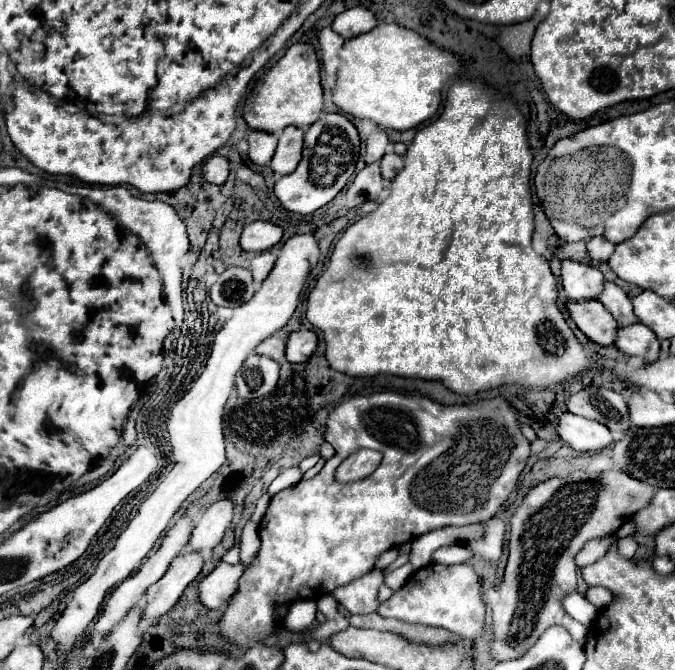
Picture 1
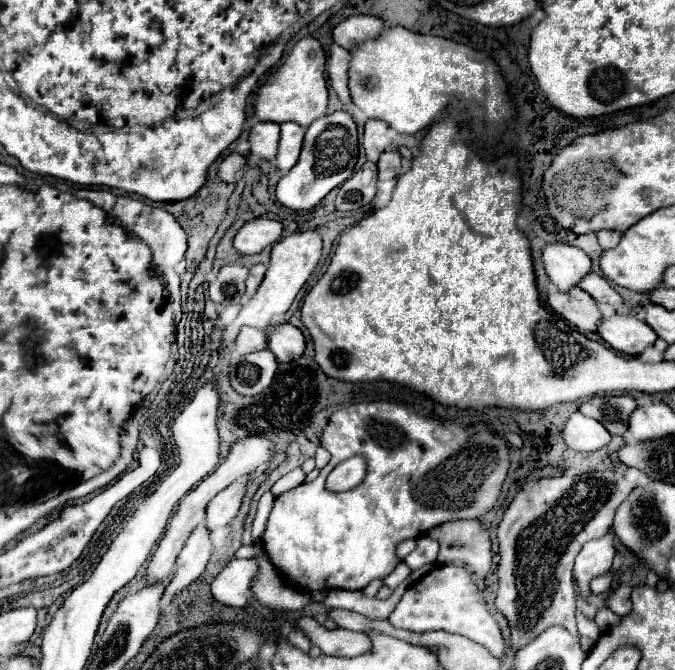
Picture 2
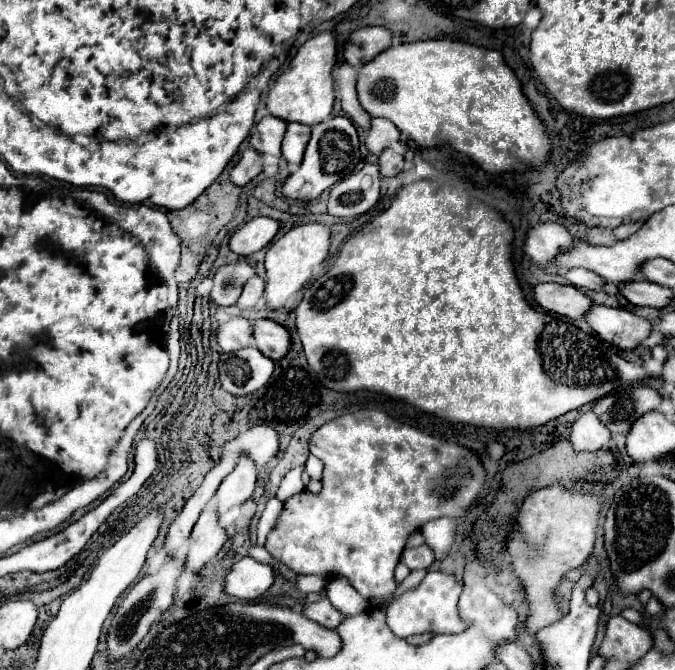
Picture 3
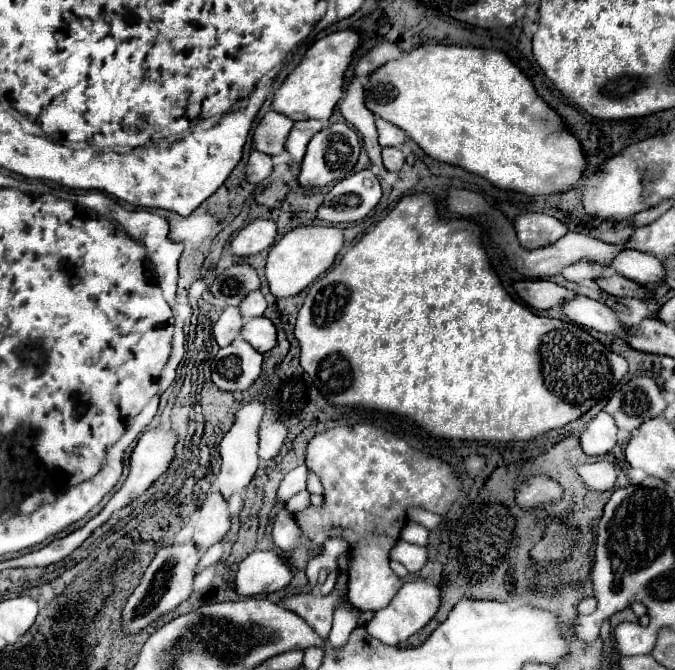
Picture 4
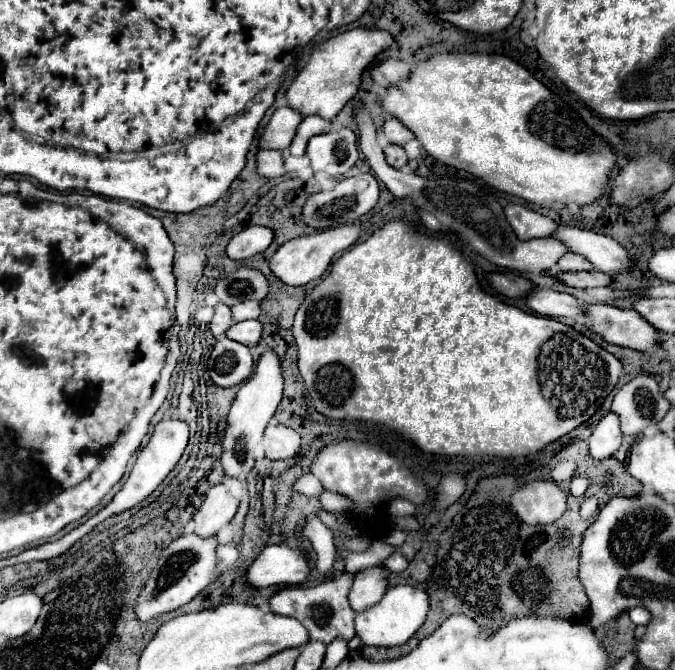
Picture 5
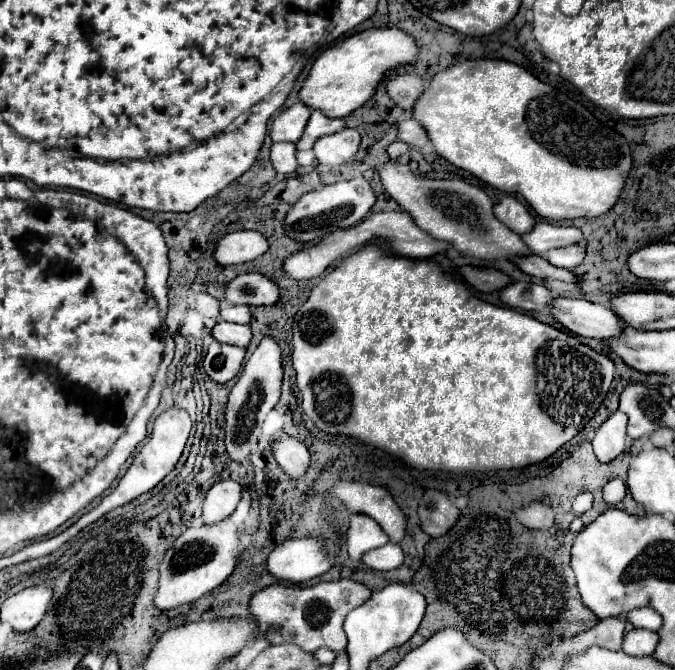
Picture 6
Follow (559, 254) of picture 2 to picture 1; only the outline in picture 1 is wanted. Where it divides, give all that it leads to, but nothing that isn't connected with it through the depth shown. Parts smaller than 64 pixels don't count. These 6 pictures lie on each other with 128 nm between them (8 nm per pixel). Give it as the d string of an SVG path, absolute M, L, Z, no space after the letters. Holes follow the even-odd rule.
M562 260L562 286L572 302L592 300L604 290L604 274L594 266Z

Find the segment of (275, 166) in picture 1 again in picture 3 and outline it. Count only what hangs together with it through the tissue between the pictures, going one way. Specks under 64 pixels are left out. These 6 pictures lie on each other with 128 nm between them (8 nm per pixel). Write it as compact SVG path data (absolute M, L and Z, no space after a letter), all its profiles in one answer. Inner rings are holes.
M290 122L282 140L282 156L290 166L298 166L302 160L302 152L310 140L310 126Z

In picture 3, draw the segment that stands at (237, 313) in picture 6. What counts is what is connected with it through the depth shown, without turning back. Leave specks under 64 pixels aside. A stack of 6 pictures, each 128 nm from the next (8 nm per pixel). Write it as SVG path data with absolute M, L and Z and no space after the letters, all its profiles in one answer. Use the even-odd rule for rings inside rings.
M256 274L252 276L252 280L248 280L248 284L244 284L244 290L242 290L242 296L238 300L238 306L240 308L256 308L260 298L262 298L262 292L264 292L264 280Z

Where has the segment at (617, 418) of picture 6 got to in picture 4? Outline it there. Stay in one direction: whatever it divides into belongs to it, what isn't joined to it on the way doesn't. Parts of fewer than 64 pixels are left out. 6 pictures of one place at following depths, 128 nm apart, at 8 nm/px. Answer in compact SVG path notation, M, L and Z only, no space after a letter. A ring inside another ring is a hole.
M598 412L590 420L586 430L580 434L582 452L590 456L600 456L600 454L610 452L616 446L616 432L618 428L612 416L608 416L606 412Z

